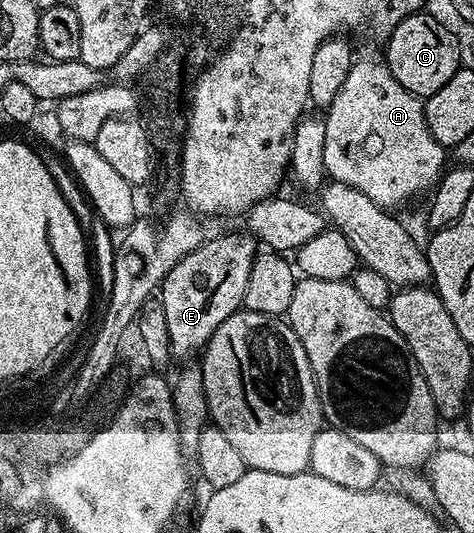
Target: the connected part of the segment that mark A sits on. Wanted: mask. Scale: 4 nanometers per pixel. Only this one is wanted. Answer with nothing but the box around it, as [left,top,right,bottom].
[325,58,445,209]

